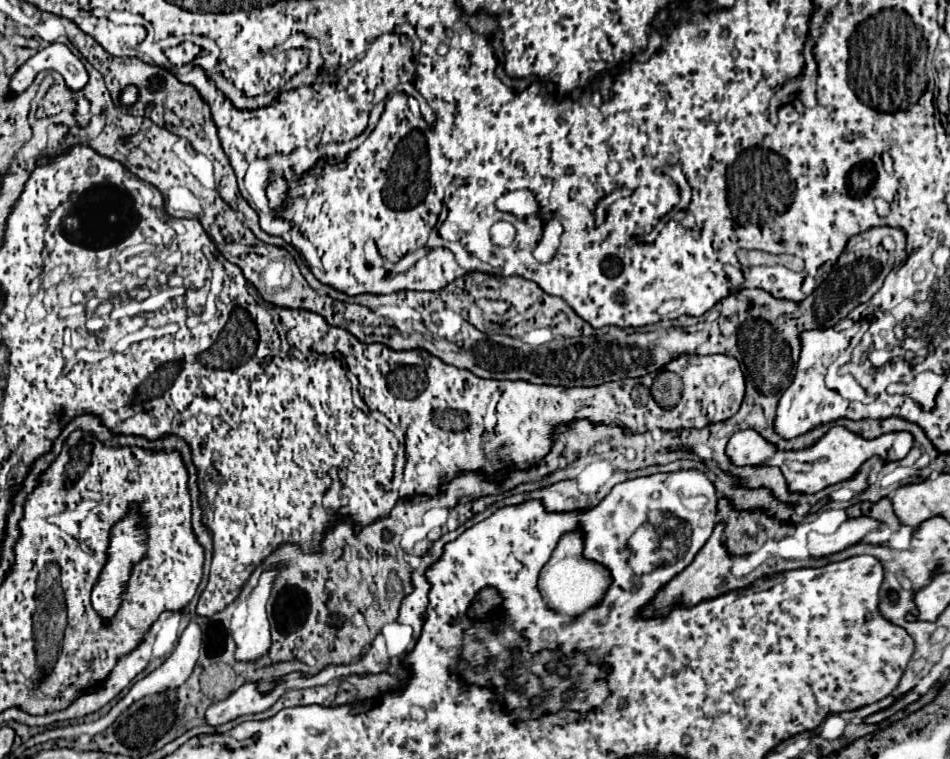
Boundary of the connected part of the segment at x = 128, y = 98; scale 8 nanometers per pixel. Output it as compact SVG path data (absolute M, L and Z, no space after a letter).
M123 88L123 92L119 94L119 104L123 108L131 108L131 104L135 104L137 98L139 98L139 88Z

